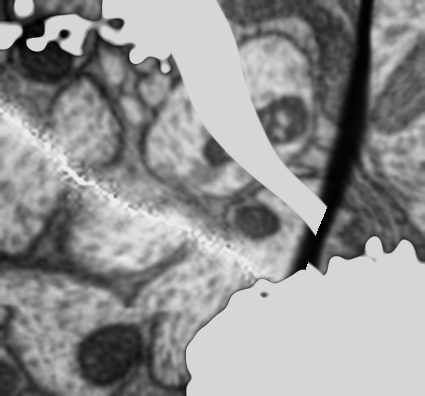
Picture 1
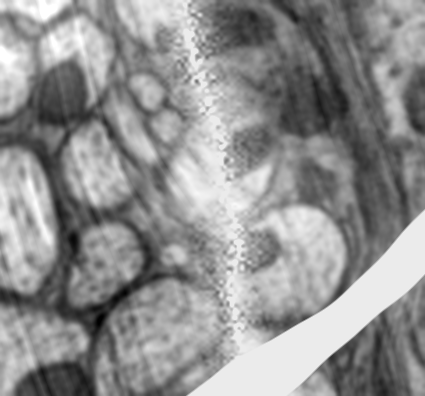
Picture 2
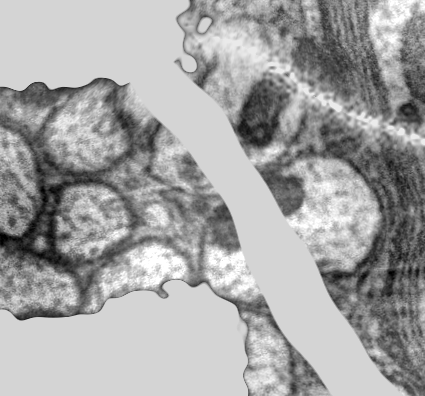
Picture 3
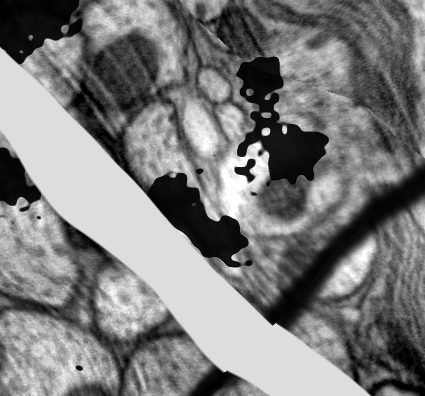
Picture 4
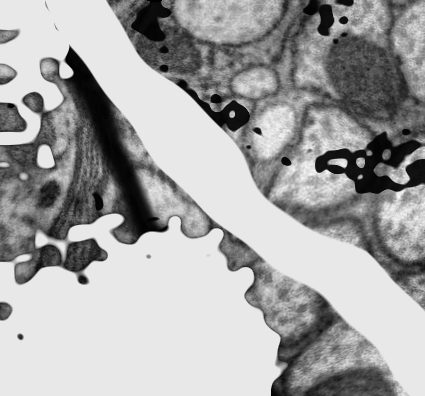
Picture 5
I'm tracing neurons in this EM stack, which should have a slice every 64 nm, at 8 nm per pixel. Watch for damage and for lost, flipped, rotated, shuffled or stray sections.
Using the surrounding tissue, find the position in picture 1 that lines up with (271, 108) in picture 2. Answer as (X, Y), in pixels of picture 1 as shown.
(310, 80)

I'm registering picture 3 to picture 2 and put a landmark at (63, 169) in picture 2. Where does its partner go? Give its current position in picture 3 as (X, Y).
(46, 142)

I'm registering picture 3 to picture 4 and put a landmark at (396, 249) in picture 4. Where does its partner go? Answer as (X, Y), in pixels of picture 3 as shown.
(400, 223)

